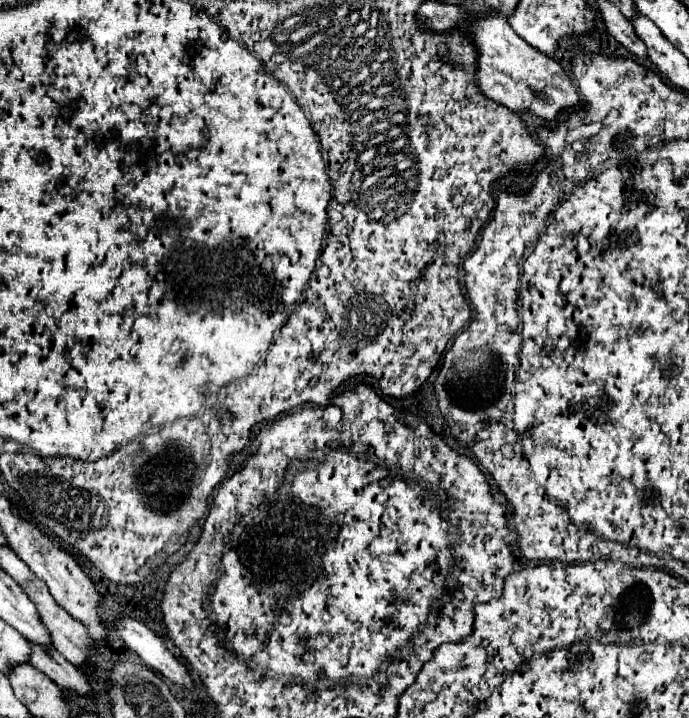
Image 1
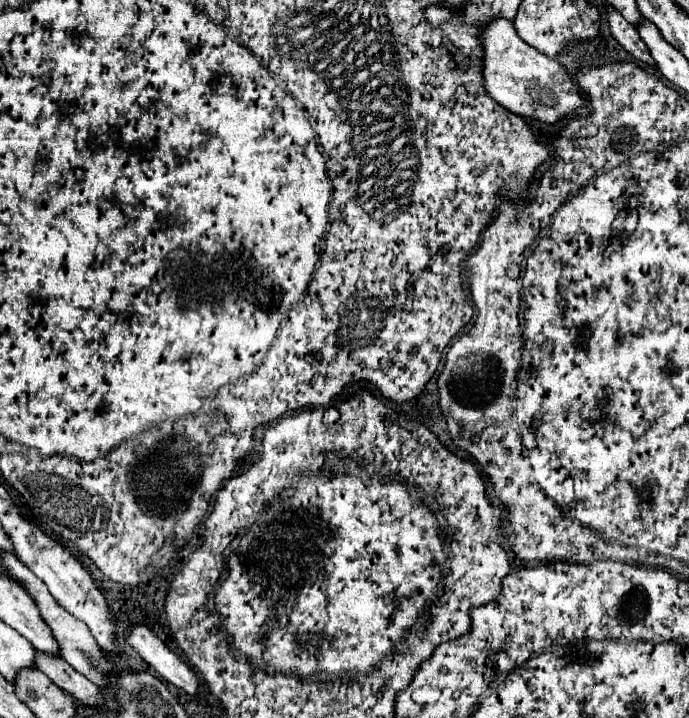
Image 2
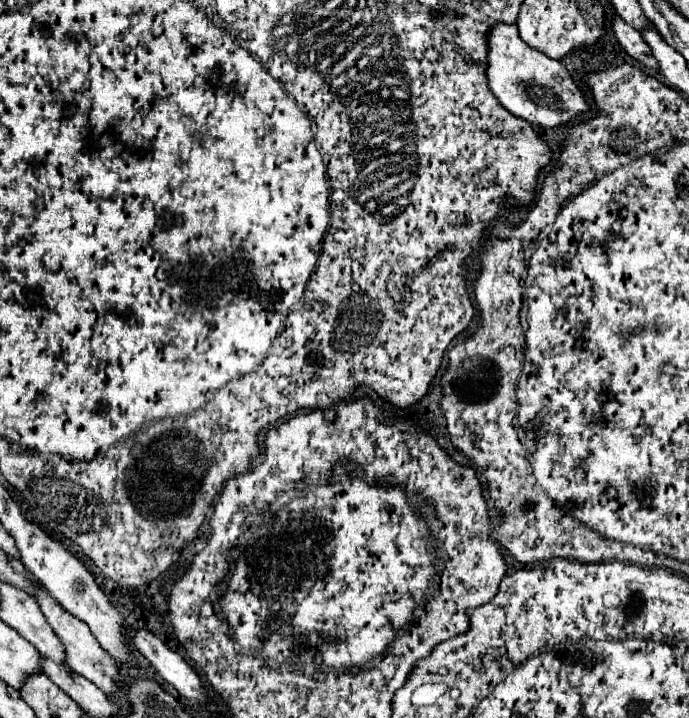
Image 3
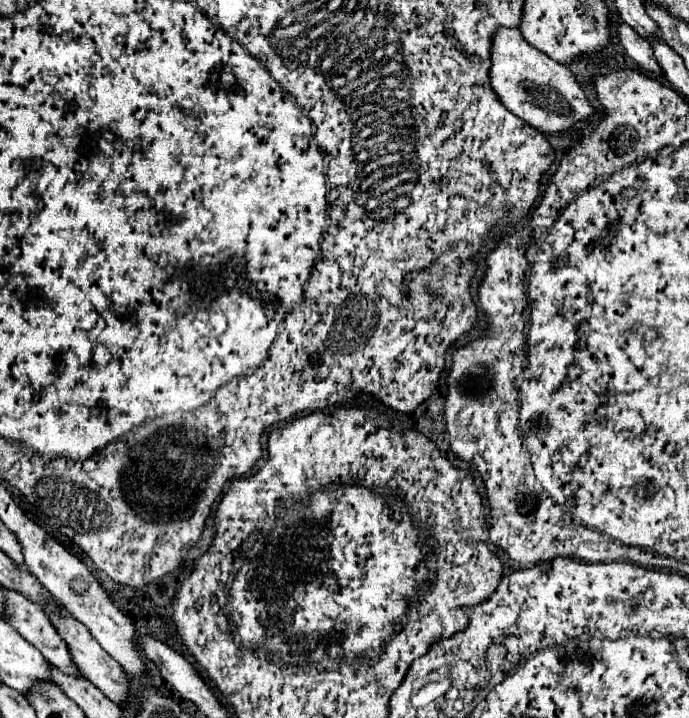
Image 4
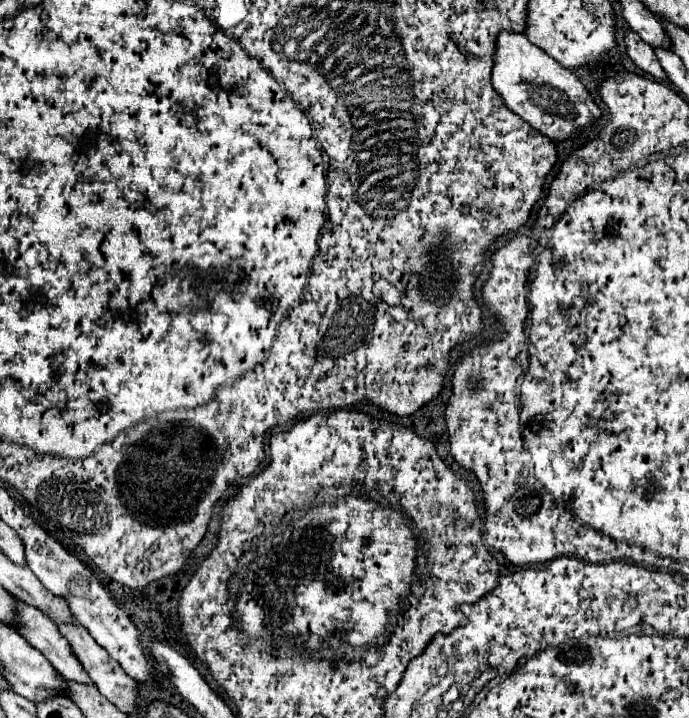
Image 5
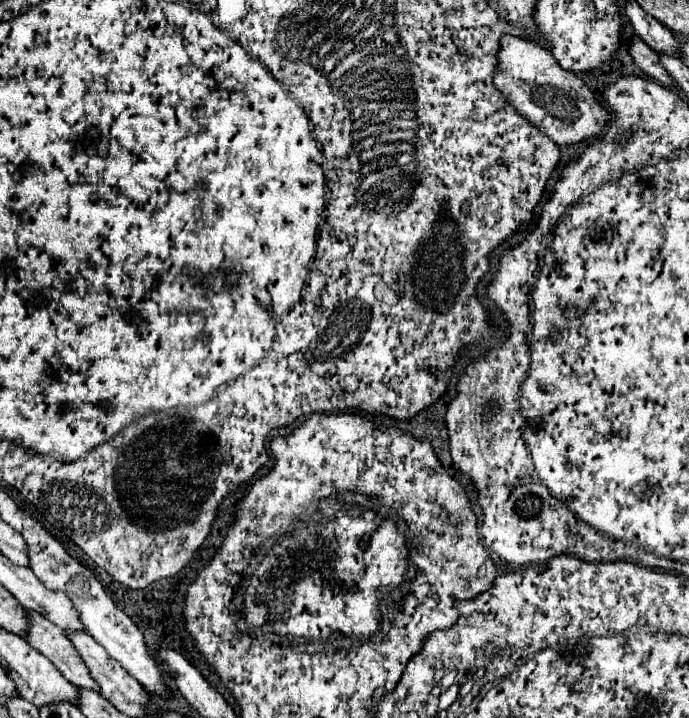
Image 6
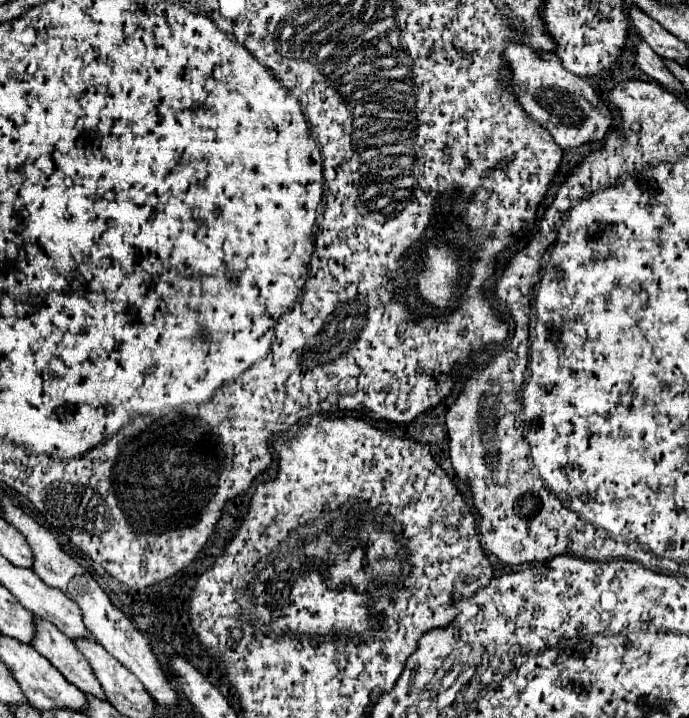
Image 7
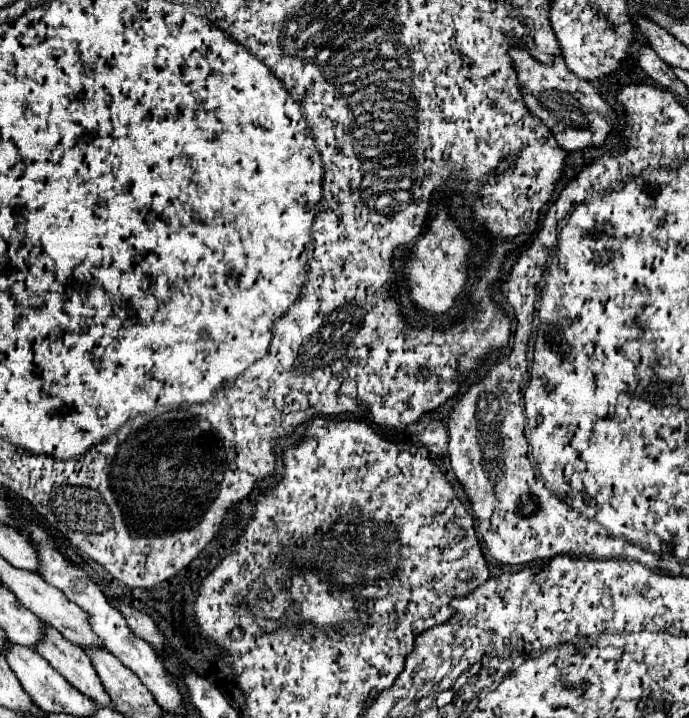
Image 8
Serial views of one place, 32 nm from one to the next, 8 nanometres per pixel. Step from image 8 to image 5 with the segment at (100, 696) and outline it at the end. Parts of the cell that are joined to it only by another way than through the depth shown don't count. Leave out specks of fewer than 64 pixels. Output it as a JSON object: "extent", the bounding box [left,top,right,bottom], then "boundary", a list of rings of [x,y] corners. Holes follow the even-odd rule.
{"extent":[16,600,92,684],"boundary":[[[16,600],[16,614],[20,616],[20,624],[16,624],[18,632],[36,648],[40,650],[50,664],[68,680],[92,684],[90,678],[84,674],[82,666],[78,664],[76,656],[72,654],[70,644],[60,636],[56,624],[44,616],[38,608]]]}

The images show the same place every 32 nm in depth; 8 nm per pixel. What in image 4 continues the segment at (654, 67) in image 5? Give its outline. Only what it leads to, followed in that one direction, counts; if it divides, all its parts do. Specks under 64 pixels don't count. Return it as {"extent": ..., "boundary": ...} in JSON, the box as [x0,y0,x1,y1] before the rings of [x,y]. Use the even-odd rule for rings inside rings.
{"extent":[618,22,662,74],"boundary":[[[620,22],[618,26],[618,38],[622,42],[622,46],[626,48],[628,56],[638,62],[642,68],[654,72],[654,74],[662,74],[654,54],[652,54],[652,46],[646,40],[640,40],[640,36],[636,36],[636,32],[632,32],[632,28],[628,28],[628,24]]]}

